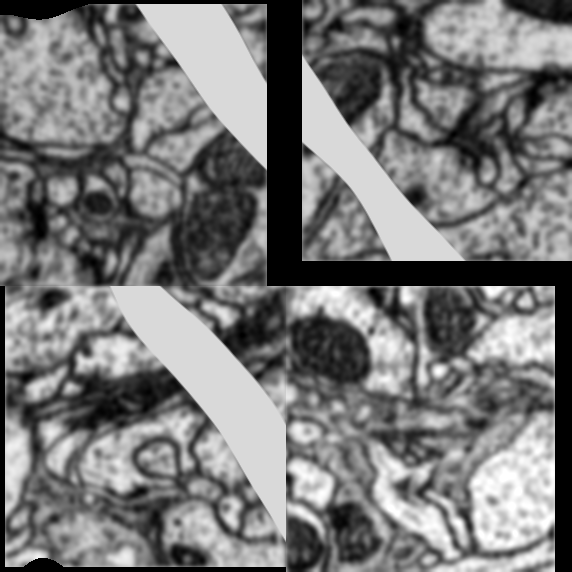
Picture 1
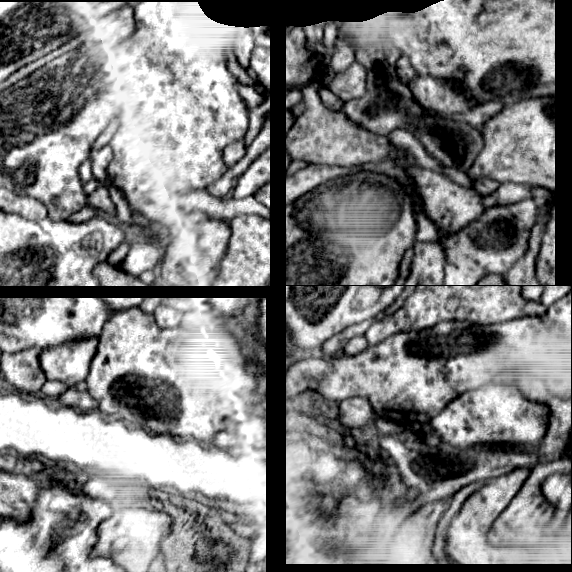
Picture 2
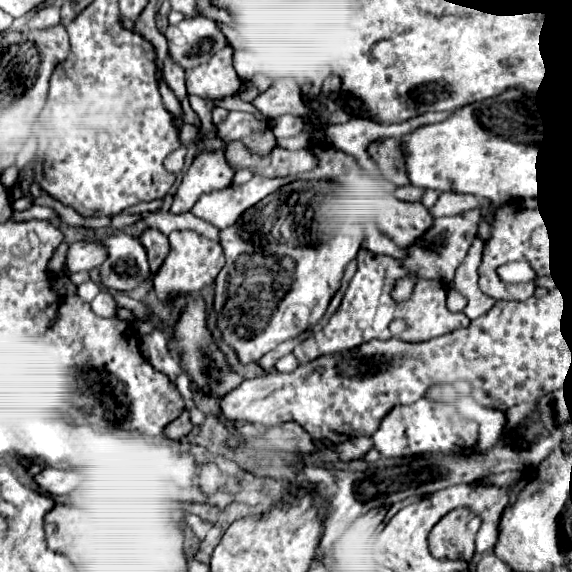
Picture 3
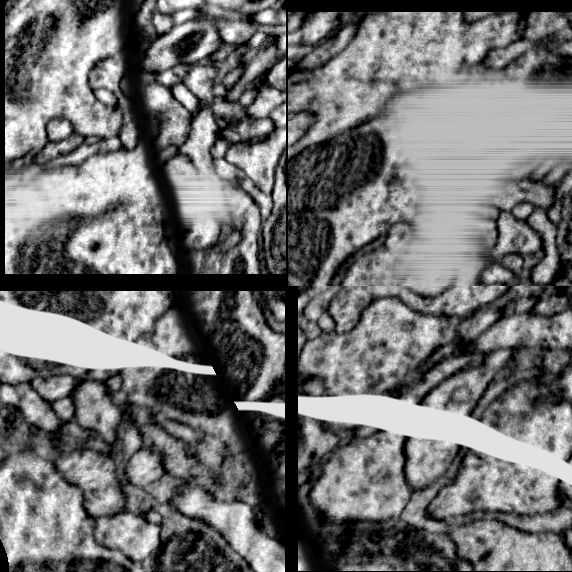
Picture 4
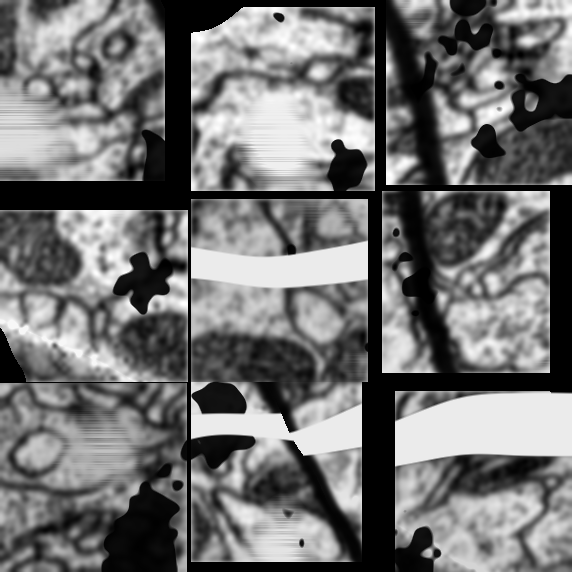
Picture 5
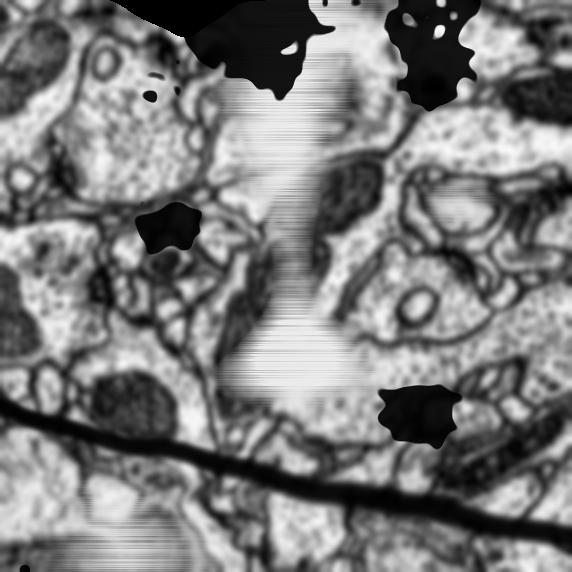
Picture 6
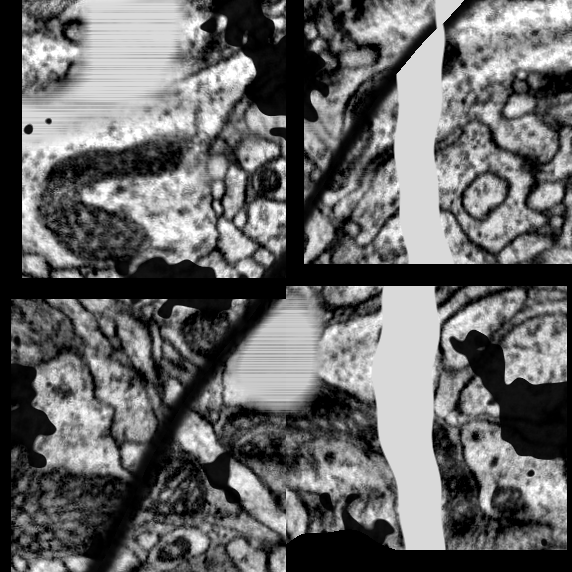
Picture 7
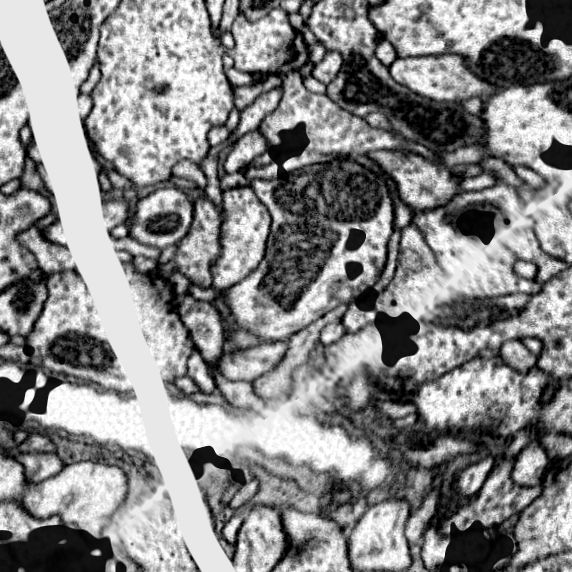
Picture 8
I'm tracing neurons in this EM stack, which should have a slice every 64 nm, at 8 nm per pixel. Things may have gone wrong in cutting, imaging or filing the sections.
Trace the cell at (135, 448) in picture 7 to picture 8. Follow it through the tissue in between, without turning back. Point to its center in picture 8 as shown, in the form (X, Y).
(83, 494)

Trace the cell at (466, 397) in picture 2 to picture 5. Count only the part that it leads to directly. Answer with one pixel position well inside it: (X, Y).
(54, 547)

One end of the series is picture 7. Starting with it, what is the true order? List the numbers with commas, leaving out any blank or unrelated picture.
7, 4, 5, 6, 1, 3, 2, 8

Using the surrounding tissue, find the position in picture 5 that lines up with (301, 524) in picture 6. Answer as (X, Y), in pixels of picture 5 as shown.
(309, 529)

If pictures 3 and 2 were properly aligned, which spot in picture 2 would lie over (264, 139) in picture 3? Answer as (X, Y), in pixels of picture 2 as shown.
(328, 123)

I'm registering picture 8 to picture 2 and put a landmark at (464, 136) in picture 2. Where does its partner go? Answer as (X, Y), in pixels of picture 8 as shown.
(450, 121)

